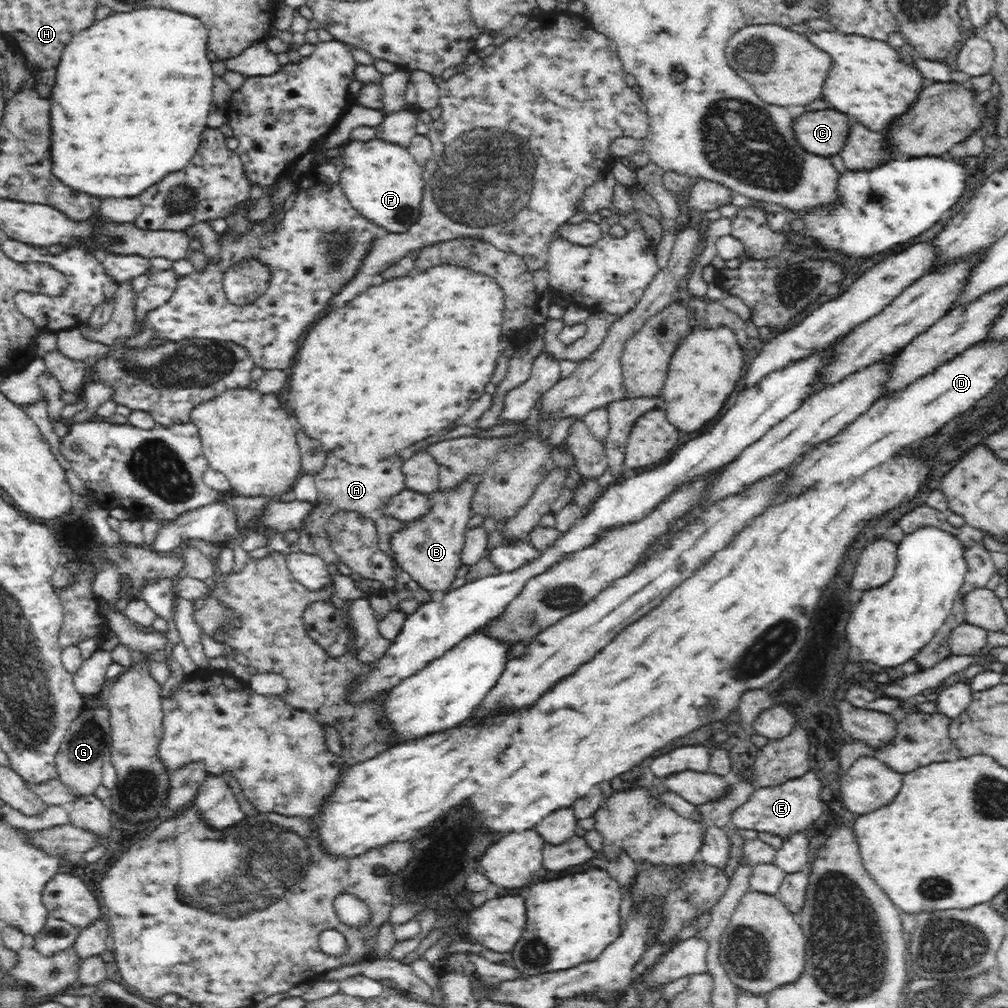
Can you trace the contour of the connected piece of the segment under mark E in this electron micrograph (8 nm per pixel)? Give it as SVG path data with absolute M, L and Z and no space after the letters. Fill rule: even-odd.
M806 772L804 776L790 780L788 783L769 788L756 789L749 802L734 810L730 821L738 828L768 832L781 839L790 836L791 832L808 831L810 826L822 814L822 800L820 800L822 782L816 772Z

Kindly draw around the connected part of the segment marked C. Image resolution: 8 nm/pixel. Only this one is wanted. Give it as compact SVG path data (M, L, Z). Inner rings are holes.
M836 109L804 112L793 118L794 138L807 153L829 157L840 152L849 131L851 118Z

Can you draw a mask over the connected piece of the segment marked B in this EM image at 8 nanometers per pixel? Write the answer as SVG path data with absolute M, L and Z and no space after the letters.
M470 467L472 473L449 489L438 489L427 493L429 510L425 515L401 525L401 529L390 534L390 550L400 570L407 571L412 580L430 592L448 592L457 578L456 570L461 566L461 552L465 545L468 520L474 515L473 498L482 482L480 468Z

